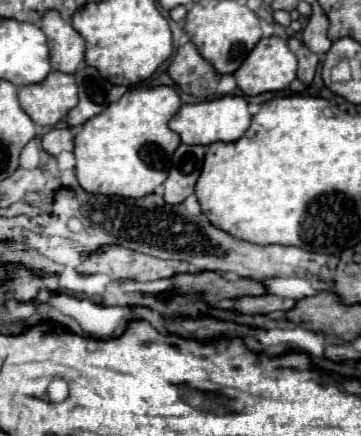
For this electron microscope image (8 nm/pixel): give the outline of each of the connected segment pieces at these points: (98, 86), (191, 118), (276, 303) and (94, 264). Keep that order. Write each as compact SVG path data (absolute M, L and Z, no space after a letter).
M86 65L76 73L78 105L66 117L68 127L78 127L82 123L86 123L88 119L102 113L110 105L108 93L110 93L112 85L98 77L100 77L100 73Z
M226 95L212 101L202 101L194 105L182 105L180 111L170 119L170 129L180 135L180 141L186 145L210 145L216 141L232 143L242 137L250 125L248 105L240 95Z
M260 295L260 297L240 297L234 301L234 311L242 315L266 315L272 311L288 311L296 301L282 299L276 295Z
M102 245L76 269L80 275L108 275L114 281L156 281L172 273L188 273L186 261L164 261L120 245Z

